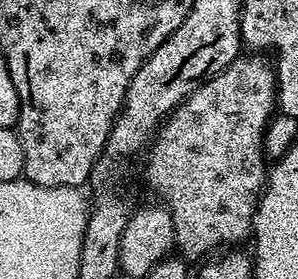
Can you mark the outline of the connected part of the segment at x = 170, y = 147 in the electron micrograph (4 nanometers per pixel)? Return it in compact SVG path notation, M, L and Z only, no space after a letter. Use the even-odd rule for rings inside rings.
M254 52L249 56L239 56L232 64L228 64L228 68L224 68L212 80L208 80L200 88L196 88L196 92L192 92L184 99L180 105L174 109L169 118L158 128L158 133L154 135L149 147L146 158L146 182L159 194L161 201L170 209L172 216L172 224L174 225L174 240L177 249L180 251L181 257L186 260L190 258L205 259L208 252L215 248L234 248L246 238L249 239L252 234L254 224L254 209L258 207L258 199L262 192L262 187L266 184L266 175L268 173L268 162L264 157L262 148L262 137L266 131L266 125L270 122L272 115L276 110L276 83L274 80L274 68L269 61L266 62L261 53Z

